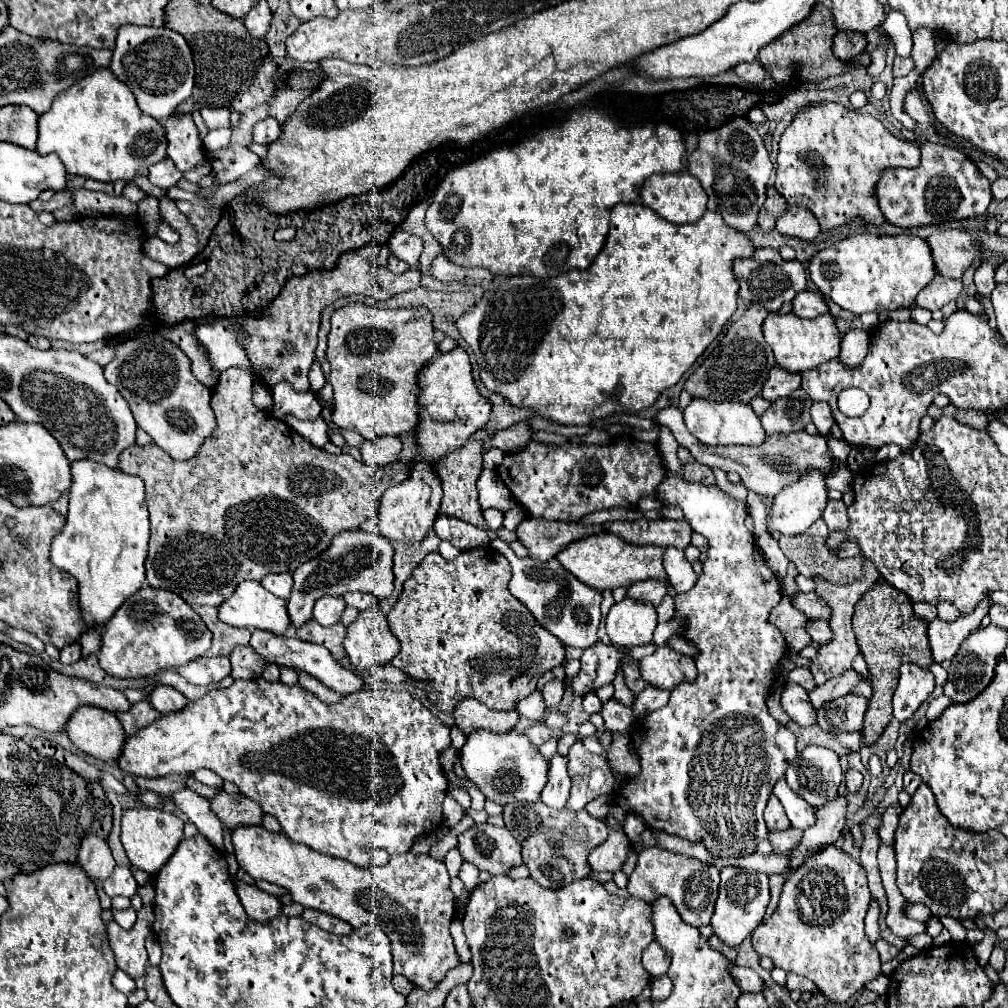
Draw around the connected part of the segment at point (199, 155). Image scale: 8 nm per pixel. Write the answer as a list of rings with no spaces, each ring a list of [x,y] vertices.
[[[172,114],[164,128],[168,138],[168,156],[174,160],[180,172],[186,172],[206,160],[202,140],[198,138],[198,130],[192,122],[192,114]]]

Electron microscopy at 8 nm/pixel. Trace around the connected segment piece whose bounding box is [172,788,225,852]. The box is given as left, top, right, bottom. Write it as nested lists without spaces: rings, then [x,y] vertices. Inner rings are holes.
[[[182,788],[172,794],[172,802],[180,812],[188,816],[190,822],[196,824],[202,836],[205,836],[218,850],[225,852],[223,825],[210,810],[210,800],[198,796],[188,788]]]

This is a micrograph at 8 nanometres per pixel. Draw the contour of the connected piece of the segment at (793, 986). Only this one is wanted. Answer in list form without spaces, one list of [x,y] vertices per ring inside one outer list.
[[[792,972],[786,974],[786,988],[788,990],[800,990],[800,992],[812,992],[812,994],[816,994],[816,986],[812,982],[808,982],[806,978],[802,978],[798,974],[792,974]]]

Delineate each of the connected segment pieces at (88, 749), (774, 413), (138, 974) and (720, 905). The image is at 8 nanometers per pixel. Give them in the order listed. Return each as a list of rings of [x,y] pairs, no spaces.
[[[92,706],[78,708],[72,714],[72,720],[68,720],[66,732],[72,744],[84,754],[106,762],[120,758],[126,740],[126,732],[116,714]]]
[[[798,388],[786,398],[772,402],[772,406],[762,416],[762,426],[766,434],[788,434],[804,430],[810,422],[812,398],[804,388]]]
[[[142,908],[138,912],[138,920],[132,930],[124,930],[116,922],[108,922],[106,928],[108,928],[108,942],[116,956],[116,966],[124,970],[132,980],[142,978],[144,968],[148,964],[144,938],[152,930],[152,910]]]
[[[726,866],[720,872],[720,894],[716,900],[714,916],[712,916],[712,928],[718,938],[722,938],[728,946],[738,946],[744,938],[748,938],[754,928],[762,922],[764,912],[768,908],[770,900],[770,888],[768,888],[768,876],[762,872],[746,870],[740,866]]]

